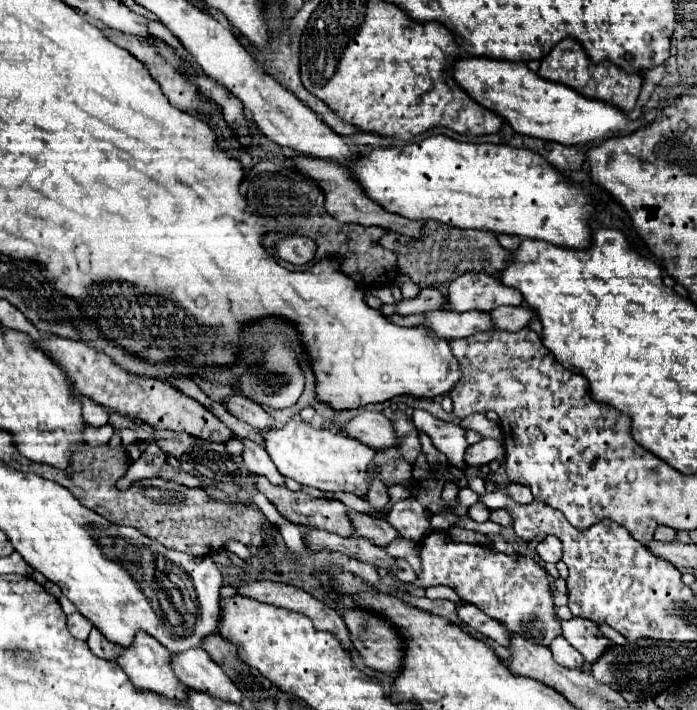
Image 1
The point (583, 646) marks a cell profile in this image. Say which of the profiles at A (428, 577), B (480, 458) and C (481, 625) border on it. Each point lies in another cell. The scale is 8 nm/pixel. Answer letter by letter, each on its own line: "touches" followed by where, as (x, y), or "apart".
A: touches (559, 625)
B: apart
C: apart

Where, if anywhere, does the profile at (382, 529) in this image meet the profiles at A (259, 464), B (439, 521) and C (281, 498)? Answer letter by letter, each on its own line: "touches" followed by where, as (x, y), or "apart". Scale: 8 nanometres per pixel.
A: apart
B: apart
C: touches (350, 522)

